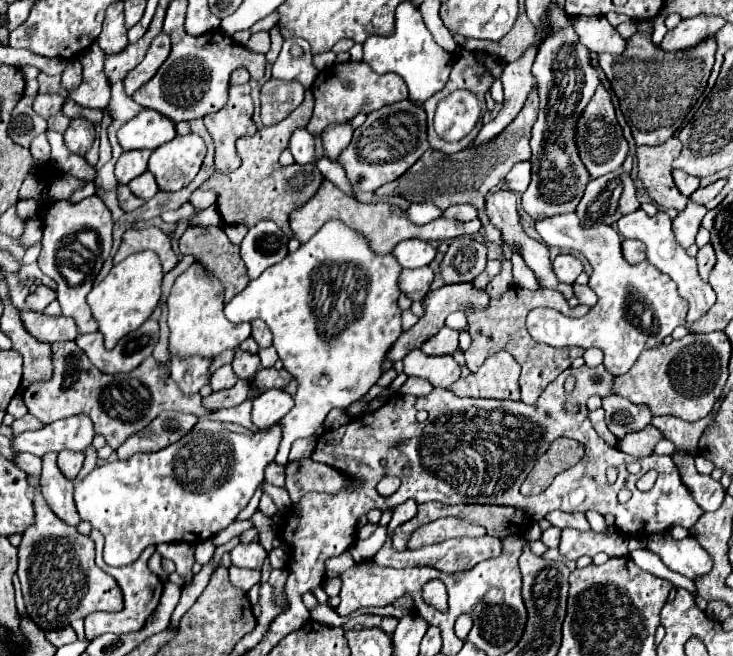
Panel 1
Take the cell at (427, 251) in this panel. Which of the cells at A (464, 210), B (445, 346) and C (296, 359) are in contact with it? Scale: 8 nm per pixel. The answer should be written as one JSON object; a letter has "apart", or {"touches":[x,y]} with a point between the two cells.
{"A":"apart","B":"apart","C":{"touches":[397,260]}}

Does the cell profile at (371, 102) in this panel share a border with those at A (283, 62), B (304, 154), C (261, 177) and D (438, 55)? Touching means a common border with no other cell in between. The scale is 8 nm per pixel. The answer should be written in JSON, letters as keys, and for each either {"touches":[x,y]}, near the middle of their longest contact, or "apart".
{"A":{"touches":[314,79]},"B":{"touches":[310,133]},"C":{"touches":[313,107]},"D":{"touches":[388,73]}}

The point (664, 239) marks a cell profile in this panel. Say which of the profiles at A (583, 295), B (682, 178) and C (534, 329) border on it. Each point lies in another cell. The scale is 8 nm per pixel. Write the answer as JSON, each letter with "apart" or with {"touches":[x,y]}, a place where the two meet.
{"A":"apart","B":"apart","C":{"touches":[676,286]}}

